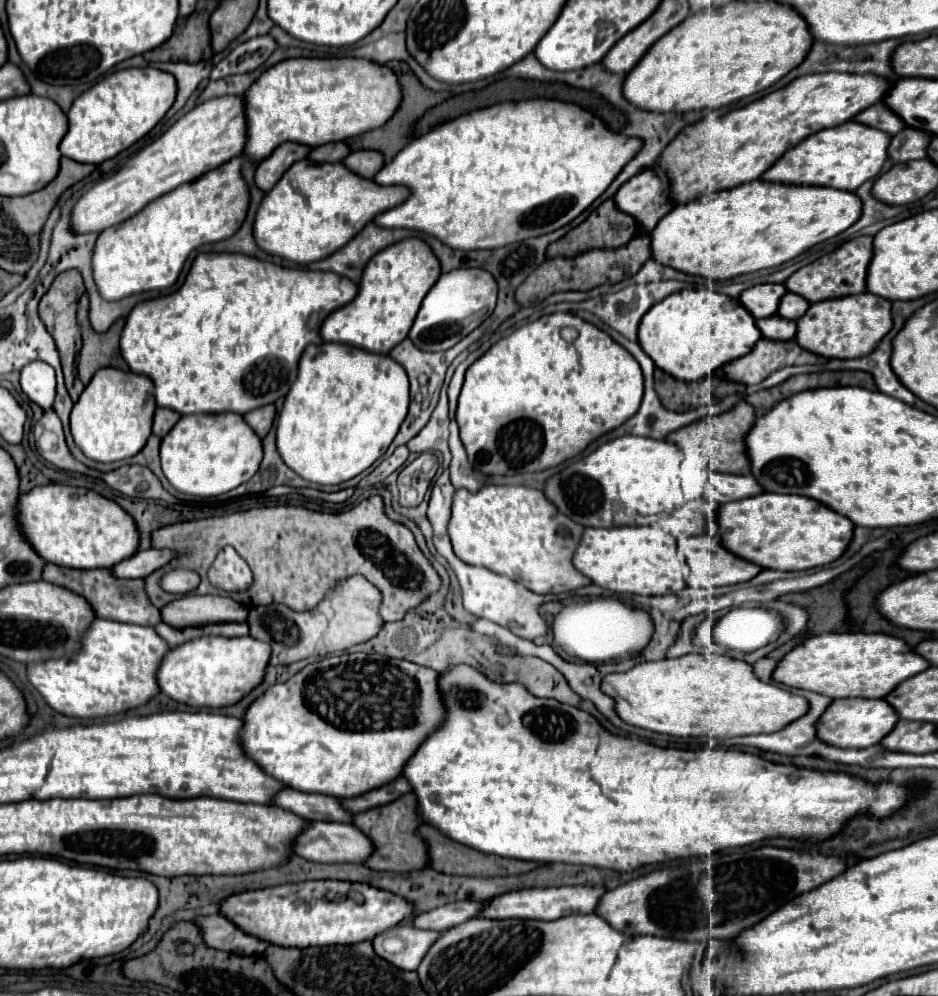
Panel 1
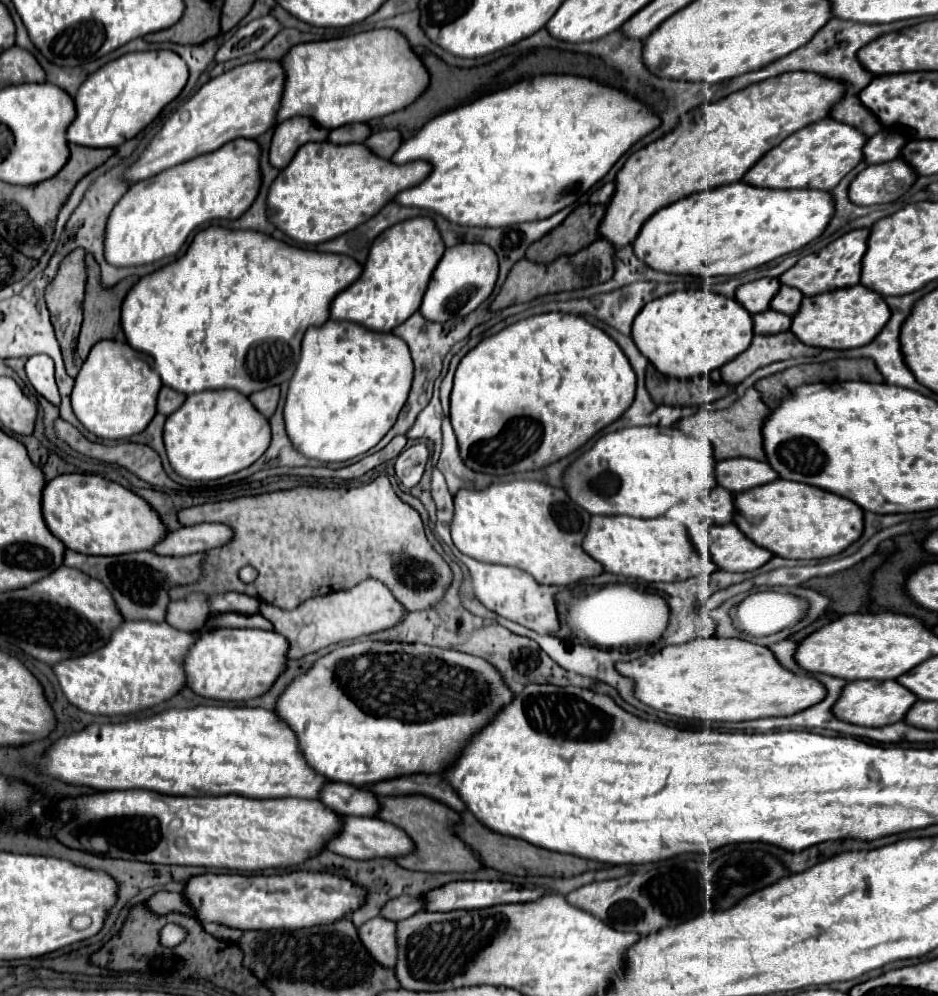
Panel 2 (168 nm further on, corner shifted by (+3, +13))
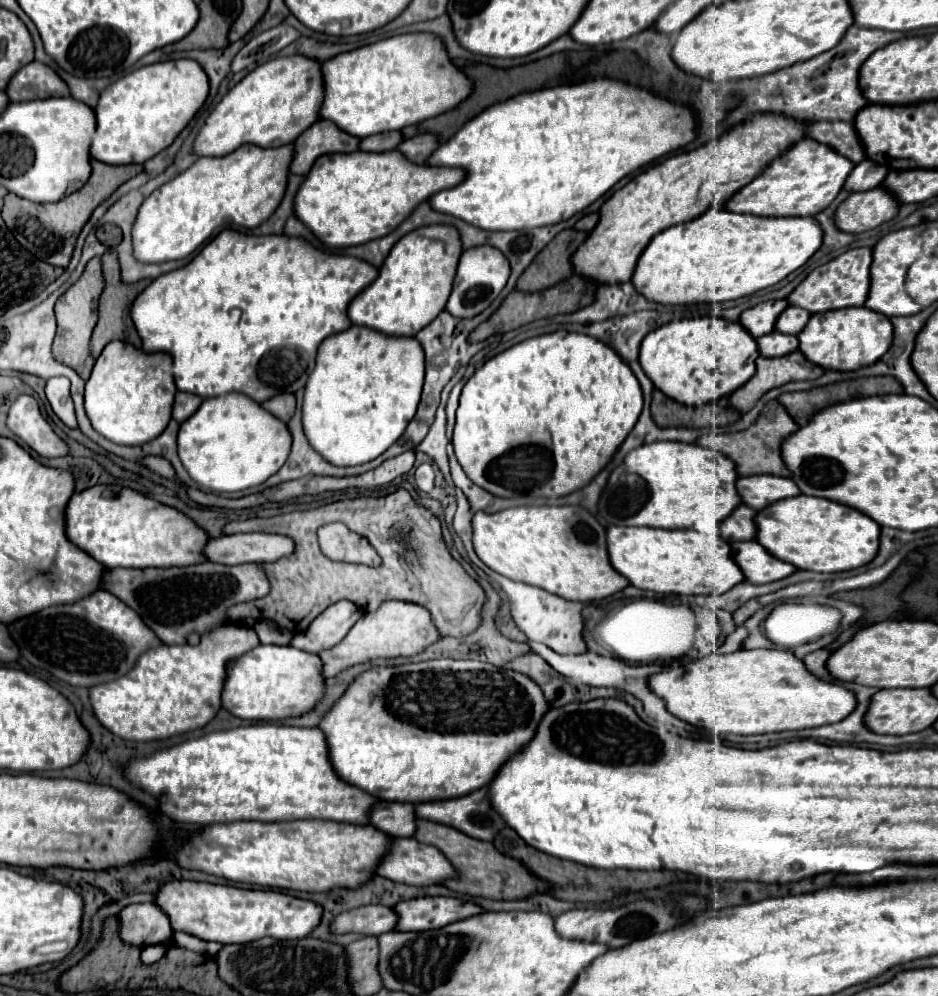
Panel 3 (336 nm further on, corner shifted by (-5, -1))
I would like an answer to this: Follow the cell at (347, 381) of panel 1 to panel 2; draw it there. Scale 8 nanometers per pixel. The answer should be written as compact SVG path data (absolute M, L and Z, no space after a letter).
M329 320L319 328L309 328L303 338L301 358L289 382L283 420L287 436L297 452L319 462L347 462L369 452L391 430L413 380L413 362L407 344L395 334L371 332L353 322Z

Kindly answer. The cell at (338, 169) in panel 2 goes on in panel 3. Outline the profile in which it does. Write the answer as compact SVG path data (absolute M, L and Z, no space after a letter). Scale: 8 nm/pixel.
M357 150L353 154L327 154L321 156L311 172L307 174L305 182L301 184L295 196L295 214L299 220L313 230L313 234L327 246L341 248L341 246L357 246L369 240L387 236L393 232L421 202L429 200L435 192L443 188L451 188L465 180L463 168L445 168L445 166L419 166L407 160L399 150L389 150L383 154L371 154Z

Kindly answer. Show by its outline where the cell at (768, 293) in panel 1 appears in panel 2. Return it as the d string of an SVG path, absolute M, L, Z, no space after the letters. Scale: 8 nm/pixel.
M759 278L739 286L735 292L735 300L743 304L751 314L757 314L759 310L769 308L769 302L777 294L779 286L781 282L777 278Z

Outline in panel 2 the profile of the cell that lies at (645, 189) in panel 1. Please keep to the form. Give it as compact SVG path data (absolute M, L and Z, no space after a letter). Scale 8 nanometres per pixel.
M607 182L607 184L603 184L597 192L591 194L589 202L591 202L591 204L599 204L599 202L601 202L601 204L607 204L613 194L615 194L615 182Z

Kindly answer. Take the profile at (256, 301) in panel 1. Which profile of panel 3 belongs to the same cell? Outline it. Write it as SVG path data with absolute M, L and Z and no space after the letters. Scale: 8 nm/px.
M225 228L219 232L187 266L171 270L159 278L155 278L133 302L131 318L133 324L143 340L143 350L145 352L169 352L173 356L173 374L175 374L175 384L183 392L197 394L201 398L211 398L211 396L221 396L227 392L243 392L255 402L265 402L271 396L283 394L283 392L297 392L299 388L305 386L311 370L315 368L315 356L319 344L341 330L347 330L351 326L351 320L347 316L347 306L349 302L363 290L367 288L375 278L377 278L377 268L373 268L369 262L353 258L353 256L341 256L341 254L329 254L313 244L309 244L303 238L293 238L285 234L269 234L269 236L251 236L251 234L241 234L237 230Z

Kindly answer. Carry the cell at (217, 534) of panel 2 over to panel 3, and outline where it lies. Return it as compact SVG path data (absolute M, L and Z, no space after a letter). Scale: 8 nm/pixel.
M263 532L231 534L209 540L209 544L205 546L205 556L211 562L221 562L229 566L247 564L247 562L257 562L257 564L277 562L293 552L295 552L295 542L289 536L263 534Z

